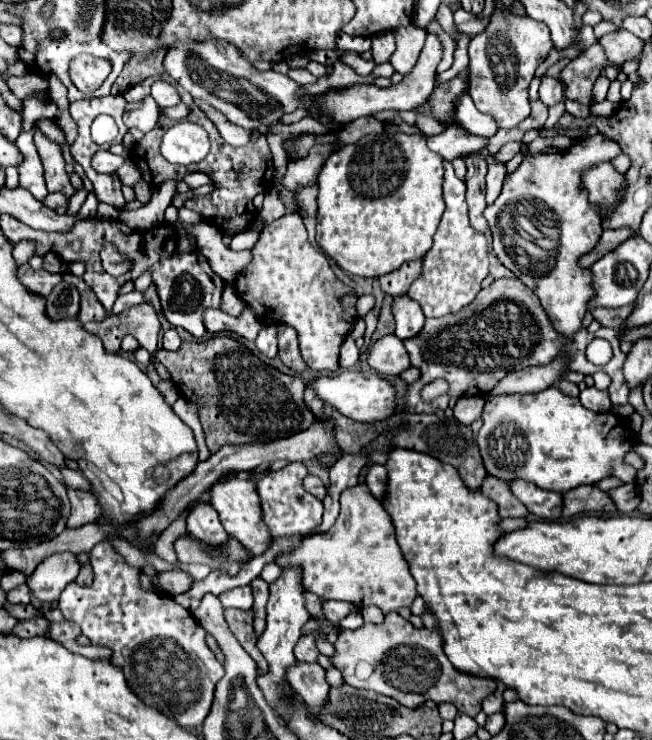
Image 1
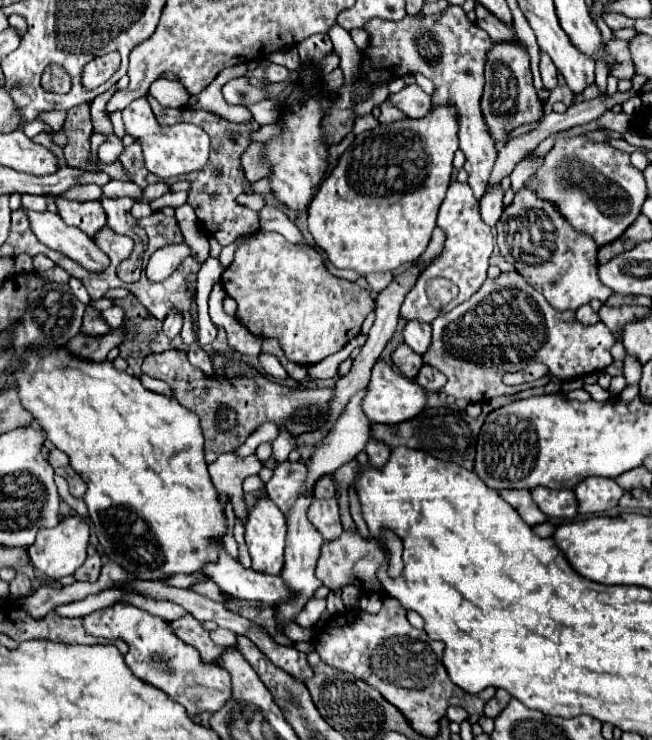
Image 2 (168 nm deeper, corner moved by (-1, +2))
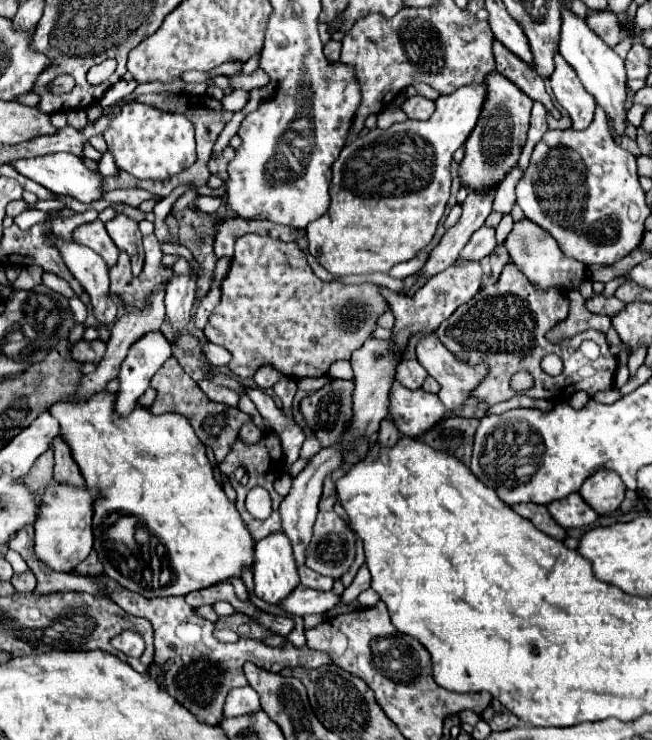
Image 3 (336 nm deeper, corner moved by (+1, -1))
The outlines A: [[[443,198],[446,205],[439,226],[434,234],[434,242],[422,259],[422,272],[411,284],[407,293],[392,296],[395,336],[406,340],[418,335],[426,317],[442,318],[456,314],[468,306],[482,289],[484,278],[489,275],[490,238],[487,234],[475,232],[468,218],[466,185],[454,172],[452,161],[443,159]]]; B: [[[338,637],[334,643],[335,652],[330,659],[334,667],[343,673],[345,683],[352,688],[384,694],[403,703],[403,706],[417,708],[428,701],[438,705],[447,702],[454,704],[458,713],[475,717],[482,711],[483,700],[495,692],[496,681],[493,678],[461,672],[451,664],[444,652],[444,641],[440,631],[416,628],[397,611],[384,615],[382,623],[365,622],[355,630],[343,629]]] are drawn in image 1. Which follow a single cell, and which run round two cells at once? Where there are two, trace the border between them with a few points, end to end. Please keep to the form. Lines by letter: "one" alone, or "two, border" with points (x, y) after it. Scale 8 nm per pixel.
A: two, border (405, 293), (418, 303), (426, 316)
B: one

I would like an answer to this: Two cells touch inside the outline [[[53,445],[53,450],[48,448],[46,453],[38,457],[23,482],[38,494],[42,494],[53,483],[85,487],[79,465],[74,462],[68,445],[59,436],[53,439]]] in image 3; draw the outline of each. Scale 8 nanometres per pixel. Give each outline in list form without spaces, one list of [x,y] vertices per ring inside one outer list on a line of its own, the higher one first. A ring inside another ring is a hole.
[[[59,436],[53,439],[53,445],[55,459],[53,482],[79,488],[85,487],[85,480],[80,474],[79,465],[74,462],[68,445]]]
[[[48,448],[46,453],[43,453],[38,457],[30,473],[23,479],[25,484],[29,484],[29,487],[42,494],[49,485],[53,484],[53,469],[55,466],[53,450]]]

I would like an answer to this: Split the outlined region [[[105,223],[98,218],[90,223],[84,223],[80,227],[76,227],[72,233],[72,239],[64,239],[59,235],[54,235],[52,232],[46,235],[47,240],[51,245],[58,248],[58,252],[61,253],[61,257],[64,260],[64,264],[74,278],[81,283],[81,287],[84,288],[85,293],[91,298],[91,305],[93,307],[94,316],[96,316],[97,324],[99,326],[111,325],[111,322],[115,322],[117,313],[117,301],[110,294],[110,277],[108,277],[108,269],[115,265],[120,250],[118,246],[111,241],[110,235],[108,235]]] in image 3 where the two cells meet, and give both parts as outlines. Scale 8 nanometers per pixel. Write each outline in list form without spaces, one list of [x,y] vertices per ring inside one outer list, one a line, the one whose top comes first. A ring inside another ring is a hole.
[[[98,218],[94,221],[90,221],[90,223],[84,223],[74,229],[72,240],[94,250],[95,253],[98,253],[99,257],[102,257],[106,266],[111,268],[115,265],[120,250],[118,250],[118,246],[111,241],[104,224],[105,223],[102,223]]]
[[[52,232],[46,235],[51,245],[58,248],[64,264],[74,278],[81,283],[85,293],[91,298],[94,316],[99,326],[111,325],[115,322],[117,313],[117,301],[110,294],[110,277],[108,277],[108,266],[102,257],[94,250],[81,245],[72,239],[64,239]]]

